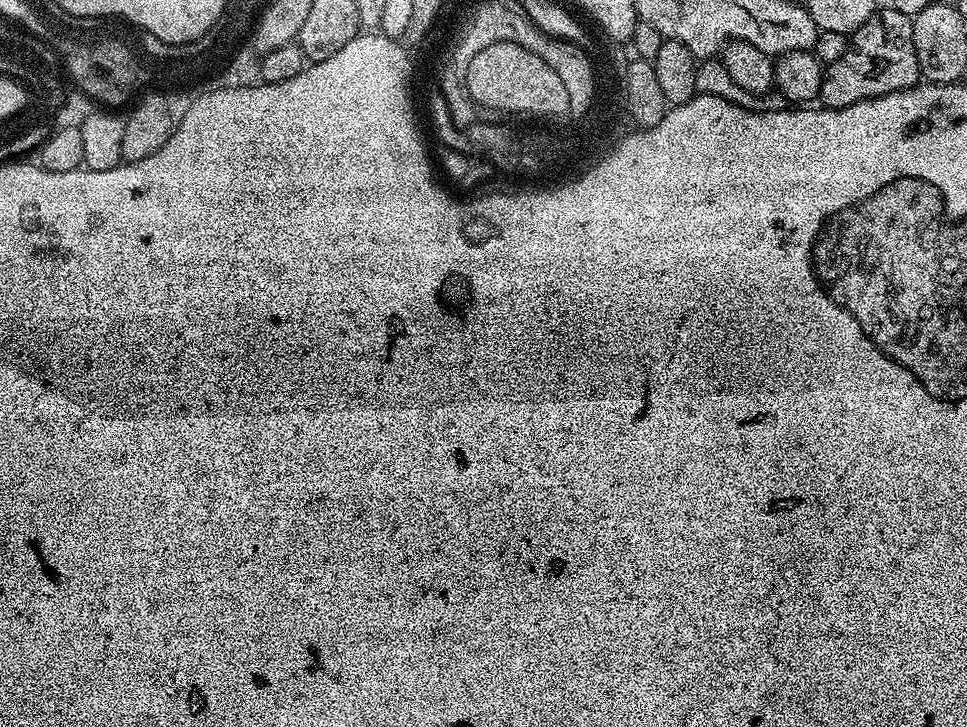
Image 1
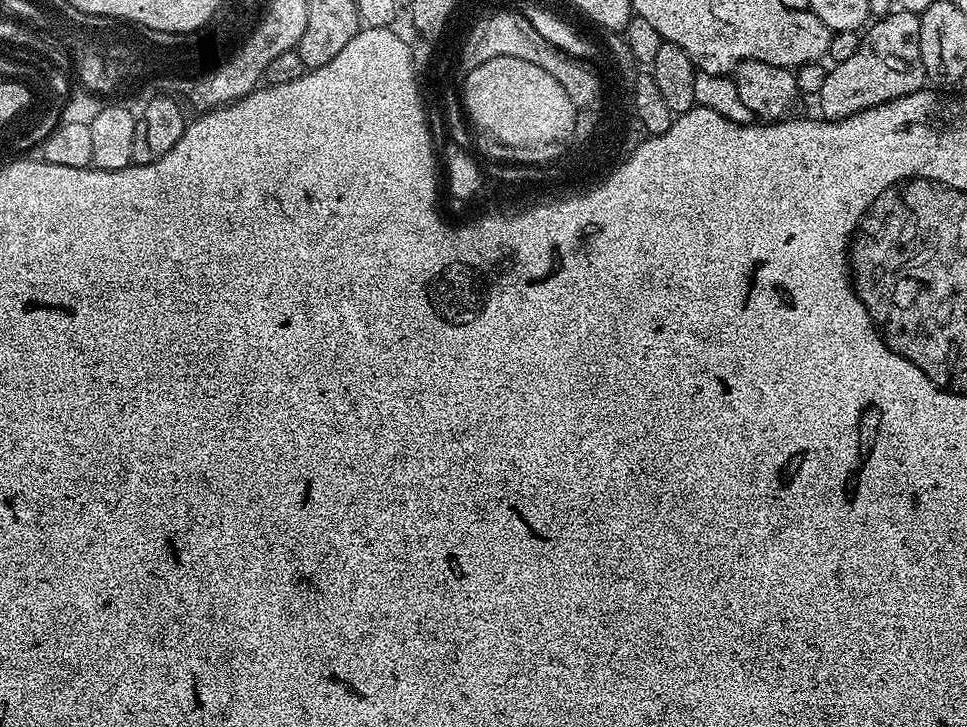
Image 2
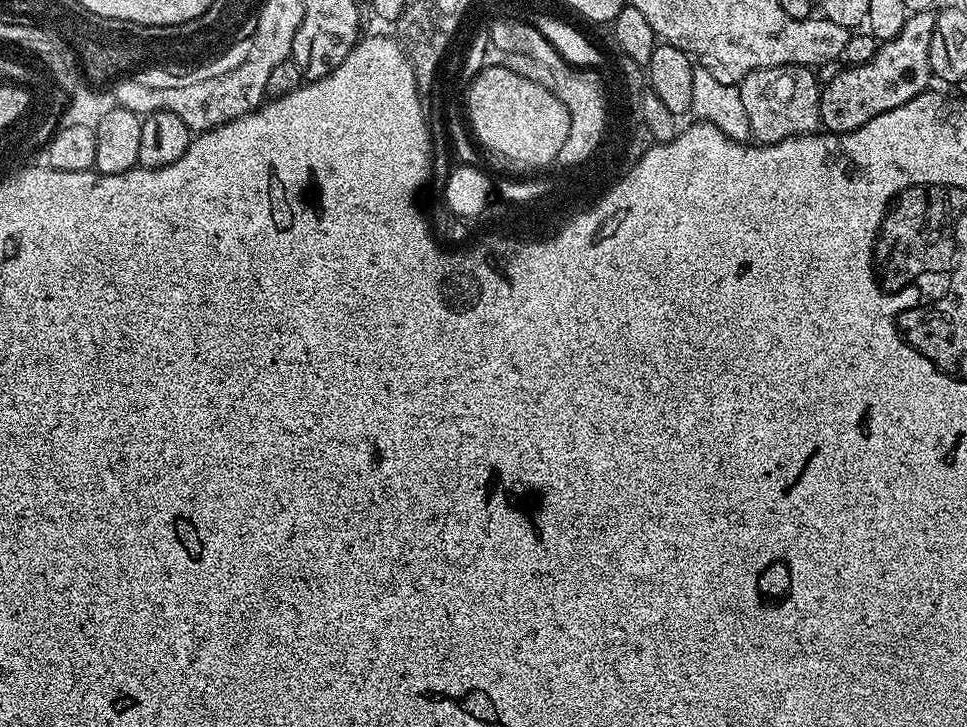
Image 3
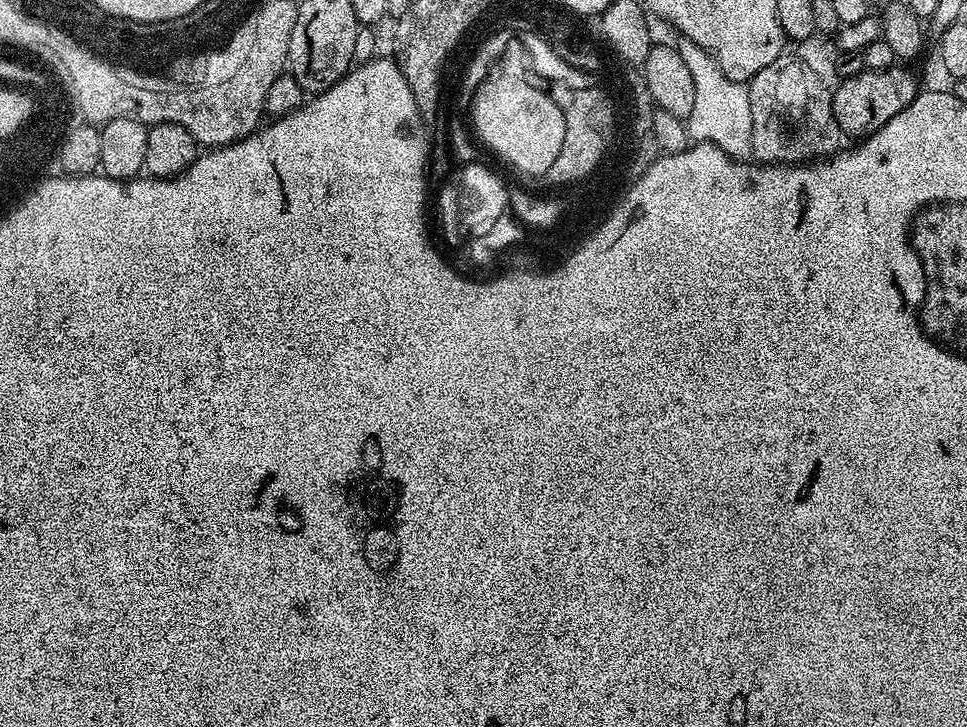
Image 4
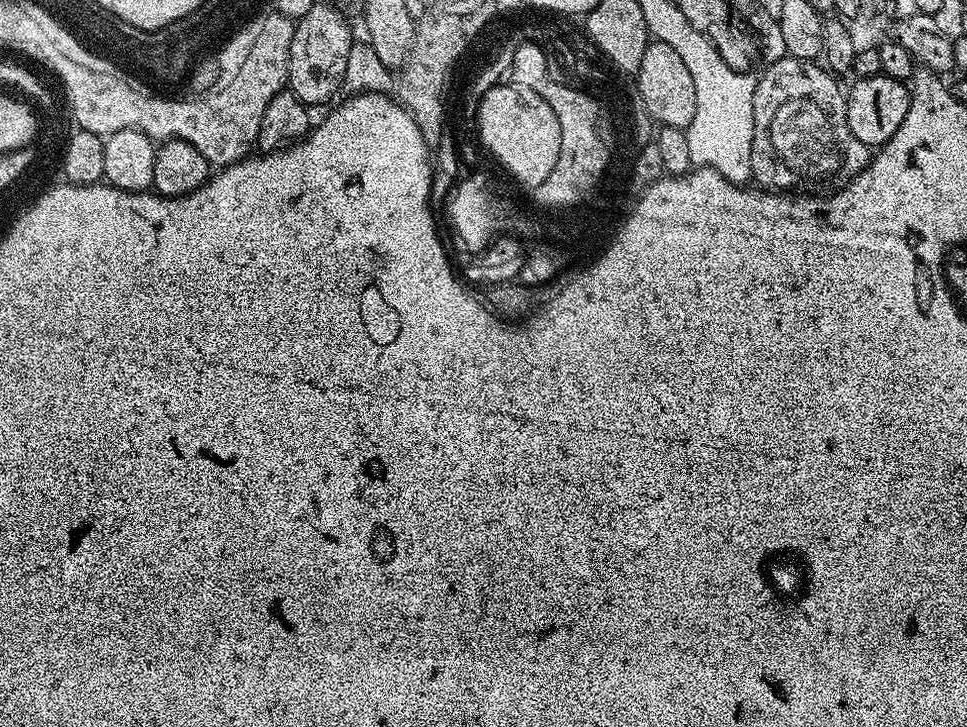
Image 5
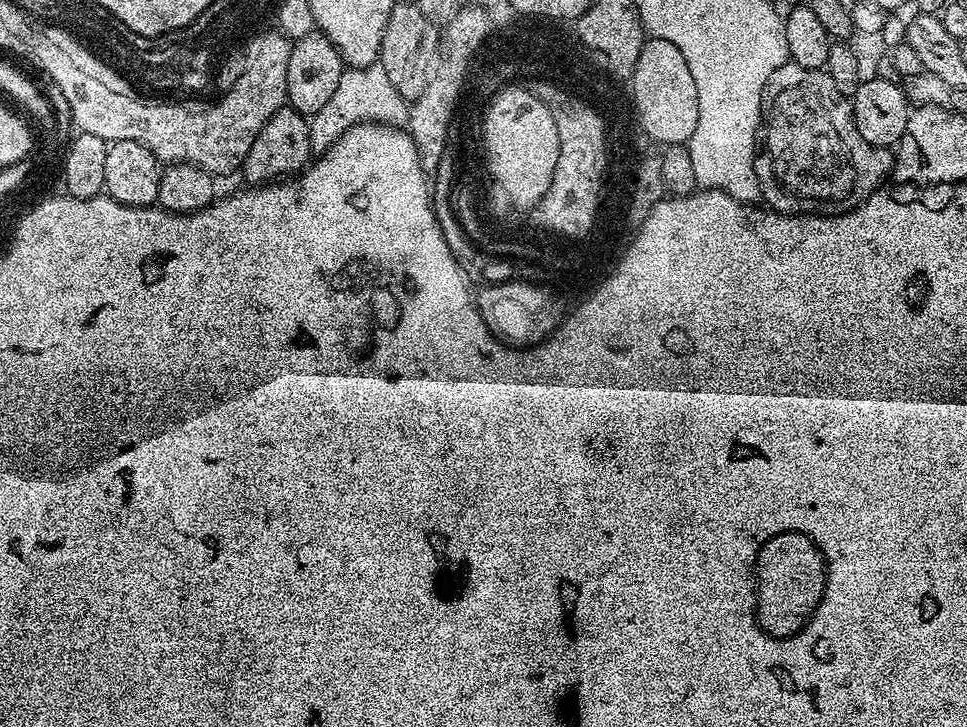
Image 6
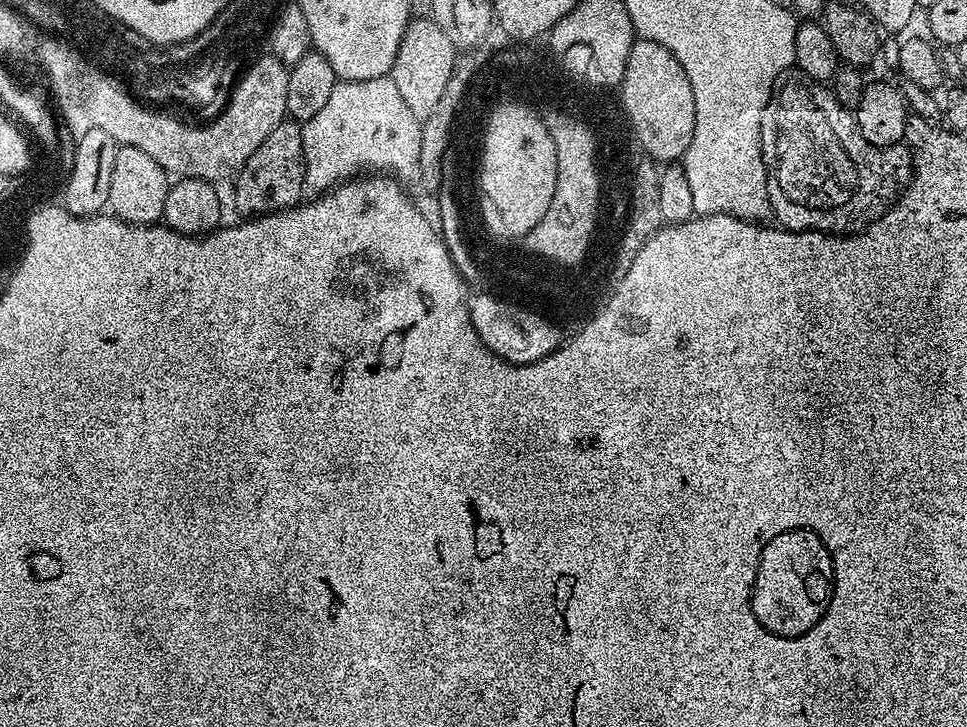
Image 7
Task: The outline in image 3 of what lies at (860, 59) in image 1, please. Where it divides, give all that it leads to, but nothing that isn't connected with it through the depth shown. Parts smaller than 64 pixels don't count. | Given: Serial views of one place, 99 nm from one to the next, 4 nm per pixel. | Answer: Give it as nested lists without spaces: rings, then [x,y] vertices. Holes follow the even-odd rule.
[[[927,8],[921,12],[913,12],[905,18],[905,25],[896,37],[883,41],[877,47],[874,58],[870,62],[862,62],[841,67],[838,78],[823,85],[820,90],[820,123],[830,132],[849,132],[858,130],[858,126],[866,126],[870,118],[878,118],[890,114],[895,108],[902,108],[916,96],[921,95],[929,87],[928,80],[933,79],[930,70],[930,38],[934,35],[936,12]]]

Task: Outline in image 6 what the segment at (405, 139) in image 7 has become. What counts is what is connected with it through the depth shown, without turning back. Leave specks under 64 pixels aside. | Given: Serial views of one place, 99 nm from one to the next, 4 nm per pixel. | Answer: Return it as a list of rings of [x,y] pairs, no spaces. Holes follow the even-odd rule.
[[[379,62],[365,68],[345,67],[330,102],[326,102],[326,106],[322,106],[322,110],[310,118],[312,151],[316,154],[324,152],[356,124],[403,125],[407,121],[409,107],[409,101],[394,90],[393,83]]]

